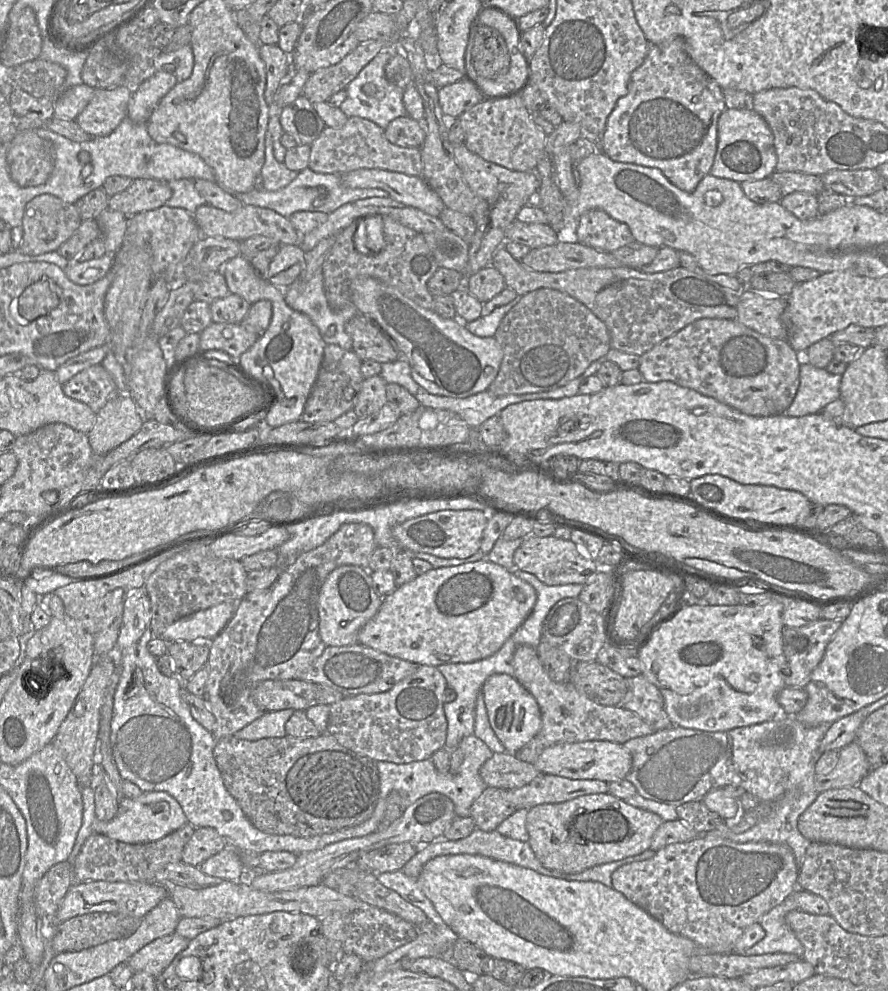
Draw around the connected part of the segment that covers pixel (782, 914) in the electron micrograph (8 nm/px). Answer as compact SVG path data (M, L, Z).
M794 892L760 919L765 931L762 940L747 949L744 955L763 955L769 953L789 953L798 957L803 955L803 946L786 923L786 915L797 909Z

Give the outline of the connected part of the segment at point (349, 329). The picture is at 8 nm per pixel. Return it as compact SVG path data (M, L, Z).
M358 313L345 324L345 331L352 340L352 351L363 360L380 364L399 359L394 341L372 319Z

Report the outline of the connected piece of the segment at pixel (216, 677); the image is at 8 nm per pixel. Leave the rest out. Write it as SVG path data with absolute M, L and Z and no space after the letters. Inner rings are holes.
M364 523L343 525L325 543L300 555L291 565L283 569L270 587L247 591L238 602L232 618L209 645L208 679L204 699L215 717L215 729L212 734L216 740L234 737L236 732L265 713L251 697L254 685L266 680L298 679L321 656L326 644L319 634L318 598L324 581L334 569L343 565L359 566L370 571L369 560L377 547L374 531L369 525Z

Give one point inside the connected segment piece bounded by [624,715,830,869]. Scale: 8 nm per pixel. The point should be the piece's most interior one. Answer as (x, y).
(775, 761)

